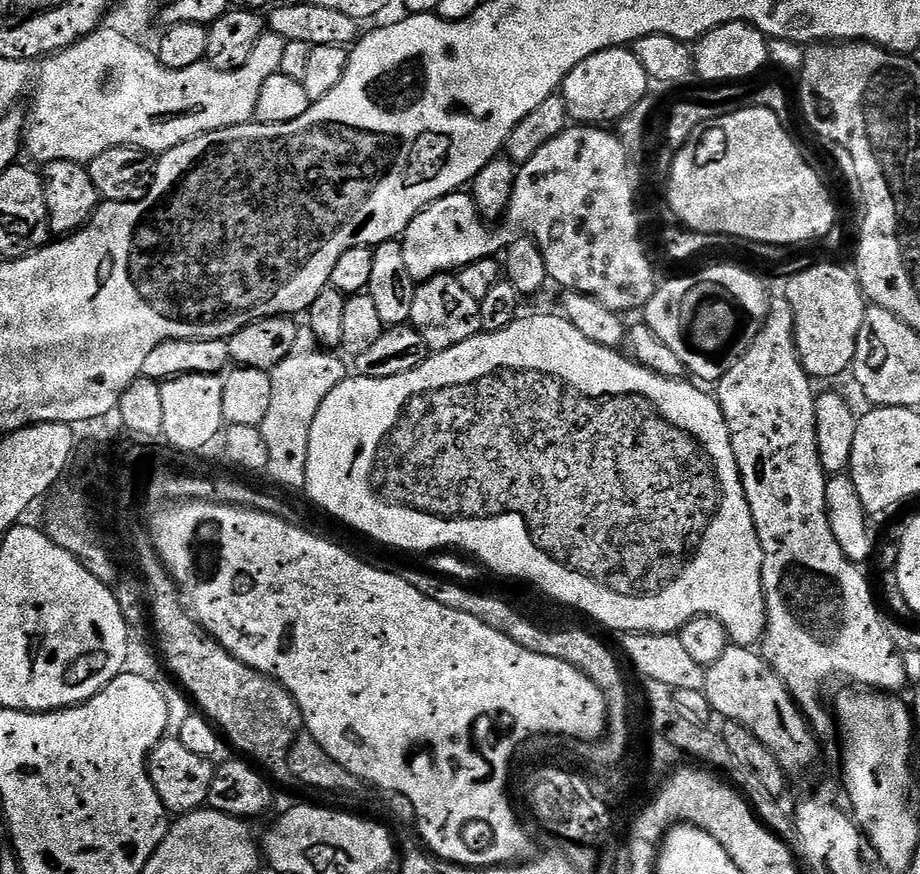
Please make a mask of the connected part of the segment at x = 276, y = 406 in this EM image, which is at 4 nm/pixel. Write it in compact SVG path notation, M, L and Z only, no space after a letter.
M304 326L300 328L298 338L294 338L294 350L278 366L274 366L270 373L270 410L266 410L266 418L260 423L262 438L266 438L266 450L270 453L268 459L267 475L272 475L276 484L284 488L303 489L306 482L306 458L310 454L310 426L314 426L314 418L318 414L318 406L326 402L326 394L334 390L346 378L344 364L336 357L335 351L321 348L319 342L314 338L311 328Z

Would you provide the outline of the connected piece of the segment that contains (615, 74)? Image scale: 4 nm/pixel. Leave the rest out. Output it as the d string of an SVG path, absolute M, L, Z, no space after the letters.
M631 47L607 48L598 54L590 54L564 79L562 95L568 107L569 117L580 126L612 126L615 120L632 116L634 106L649 95L650 81L642 62L638 62Z

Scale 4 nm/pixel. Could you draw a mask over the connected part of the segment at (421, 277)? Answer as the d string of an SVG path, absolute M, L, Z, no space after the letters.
M457 190L449 196L438 198L413 218L400 240L412 279L423 282L435 276L455 273L470 266L470 262L496 256L505 247L506 239L492 228L495 227L481 217L467 191Z

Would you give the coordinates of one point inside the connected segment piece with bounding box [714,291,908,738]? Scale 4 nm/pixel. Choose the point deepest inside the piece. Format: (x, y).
(823, 622)

